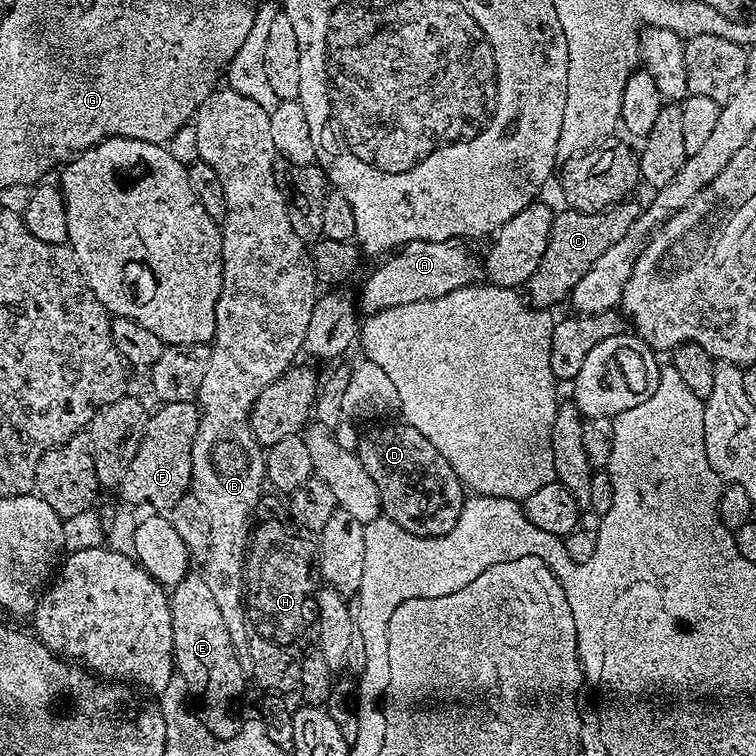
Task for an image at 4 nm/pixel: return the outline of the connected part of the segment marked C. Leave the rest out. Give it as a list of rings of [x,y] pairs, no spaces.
[[[629,198],[616,204],[607,212],[573,212],[571,210],[557,211],[552,217],[550,234],[546,254],[542,254],[542,262],[538,262],[538,270],[530,274],[526,285],[527,299],[532,307],[541,310],[555,309],[555,304],[560,304],[569,299],[578,286],[578,278],[586,275],[586,270],[626,235],[626,230],[634,226],[634,218],[641,214],[641,205],[635,204],[635,199]]]

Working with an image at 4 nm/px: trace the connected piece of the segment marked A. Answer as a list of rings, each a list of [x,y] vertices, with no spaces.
[[[415,240],[405,244],[403,248],[393,251],[391,255],[383,261],[381,268],[376,268],[368,276],[368,281],[364,284],[364,289],[358,295],[358,304],[361,309],[365,308],[365,313],[373,314],[381,312],[394,306],[406,306],[410,302],[422,302],[423,300],[433,300],[442,298],[459,288],[471,288],[477,283],[476,280],[482,276],[482,260],[478,255],[471,256],[468,253],[467,243],[460,240],[443,240],[442,242],[430,242],[429,240]]]

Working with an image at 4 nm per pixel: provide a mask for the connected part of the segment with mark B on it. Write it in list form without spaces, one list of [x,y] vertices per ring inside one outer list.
[[[220,86],[197,106],[194,117],[196,133],[198,134],[198,154],[200,159],[213,167],[218,181],[222,184],[223,193],[226,194],[226,214],[222,221],[222,266],[224,267],[222,278],[224,279],[224,289],[222,289],[218,298],[216,335],[210,341],[210,351],[198,395],[200,425],[198,426],[198,434],[192,447],[192,486],[190,492],[191,495],[198,498],[198,502],[202,502],[202,507],[210,513],[212,549],[207,554],[208,572],[206,571],[206,579],[210,586],[210,591],[213,592],[216,599],[218,610],[222,610],[222,618],[226,621],[226,628],[230,630],[232,644],[237,650],[247,649],[248,646],[250,629],[248,627],[248,609],[244,603],[244,593],[246,591],[244,566],[248,558],[250,533],[254,527],[252,511],[255,510],[256,503],[260,500],[260,491],[266,488],[266,473],[264,471],[266,452],[262,445],[256,441],[256,436],[252,432],[252,408],[258,402],[262,390],[266,390],[266,386],[270,386],[270,382],[274,382],[283,372],[293,367],[295,360],[292,359],[298,354],[301,355],[304,339],[306,338],[306,330],[310,330],[310,314],[314,314],[314,306],[318,299],[318,291],[316,292],[318,281],[316,279],[316,271],[312,265],[312,253],[309,245],[304,244],[302,238],[298,238],[298,234],[294,234],[294,226],[290,226],[290,214],[288,213],[285,189],[281,185],[280,188],[276,185],[276,176],[272,173],[276,168],[276,164],[278,165],[278,153],[274,146],[274,138],[270,134],[270,118],[268,114],[269,112],[262,106],[258,106],[258,102],[254,102],[253,99],[243,96],[227,86]]]

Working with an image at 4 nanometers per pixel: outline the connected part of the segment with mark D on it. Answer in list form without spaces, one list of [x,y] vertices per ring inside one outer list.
[[[384,422],[379,426],[369,427],[372,429],[368,433],[365,431],[360,437],[358,451],[362,466],[366,466],[366,474],[370,474],[370,478],[374,478],[374,486],[378,486],[383,515],[398,522],[402,530],[415,536],[445,536],[447,532],[454,530],[462,514],[466,489],[458,474],[454,474],[450,462],[442,458],[442,454],[422,433],[403,422],[392,423],[394,422]]]

